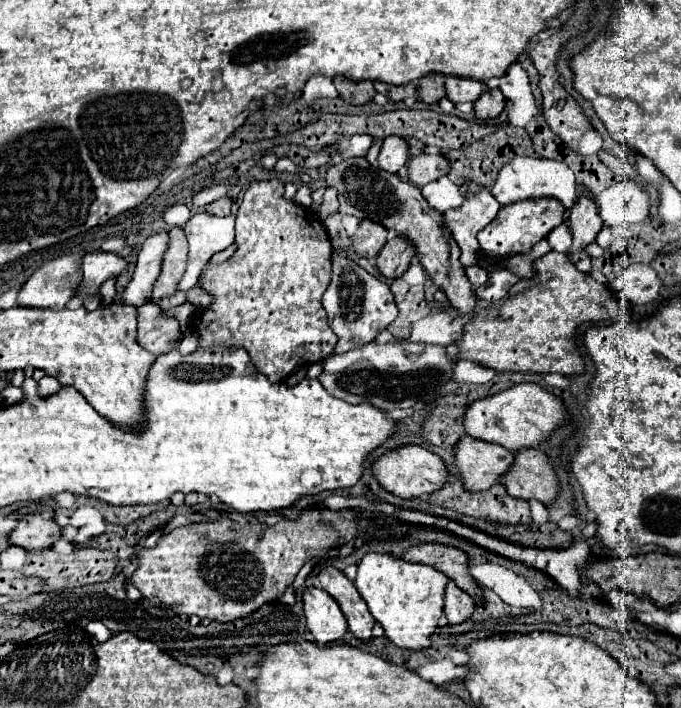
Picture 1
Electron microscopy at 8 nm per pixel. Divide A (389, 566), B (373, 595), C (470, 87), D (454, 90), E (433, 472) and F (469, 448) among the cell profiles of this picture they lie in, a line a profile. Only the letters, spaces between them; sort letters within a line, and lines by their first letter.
A B
C D
E
F

